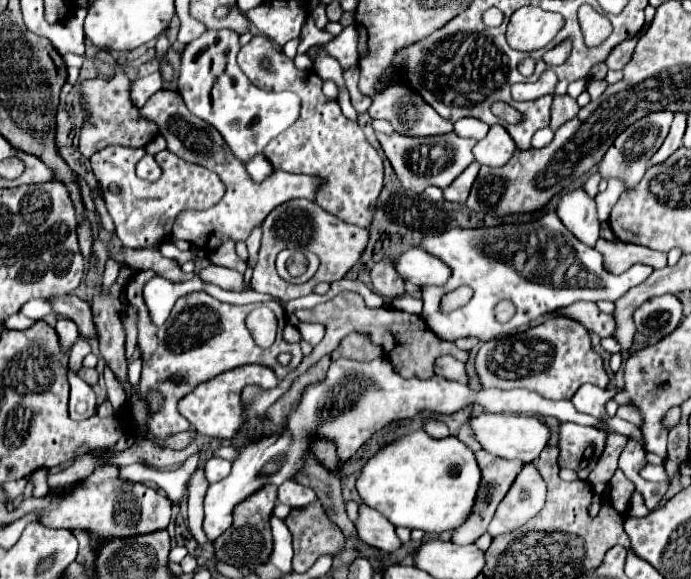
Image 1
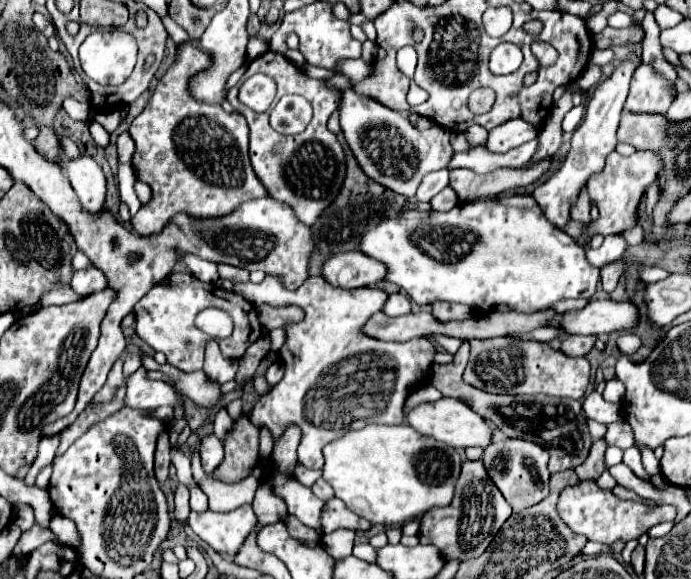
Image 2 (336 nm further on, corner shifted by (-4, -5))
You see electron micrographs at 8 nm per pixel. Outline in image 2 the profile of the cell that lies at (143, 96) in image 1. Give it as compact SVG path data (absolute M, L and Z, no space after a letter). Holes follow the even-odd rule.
M103 111L103 113L97 113L95 119L97 119L109 133L117 131L119 125L121 125L121 121L119 121L119 113L117 113L117 111Z

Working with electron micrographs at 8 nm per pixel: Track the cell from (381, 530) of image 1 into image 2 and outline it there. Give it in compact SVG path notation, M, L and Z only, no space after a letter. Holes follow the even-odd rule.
M329 499L321 513L321 531L333 533L335 529L361 529L367 531L371 525L349 511L339 499Z

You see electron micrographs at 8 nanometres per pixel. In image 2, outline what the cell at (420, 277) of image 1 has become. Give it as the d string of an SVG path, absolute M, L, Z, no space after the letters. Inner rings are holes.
M345 251L331 255L321 265L321 277L333 287L367 287L383 281L385 267L383 263L377 263L367 255L361 255L361 251Z

